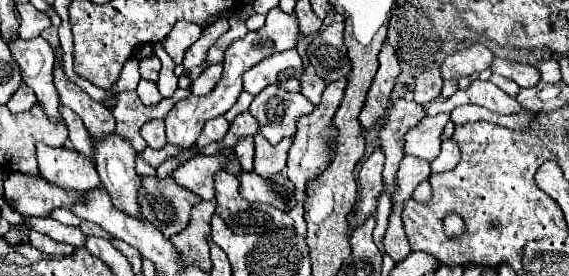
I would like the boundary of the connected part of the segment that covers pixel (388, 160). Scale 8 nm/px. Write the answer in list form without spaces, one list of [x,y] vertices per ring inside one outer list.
[[[401,97],[391,101],[391,107],[385,117],[385,125],[379,129],[379,143],[381,143],[381,151],[385,153],[383,179],[391,195],[393,195],[395,173],[399,169],[399,161],[403,159],[403,135],[423,117],[425,111],[421,105]]]

